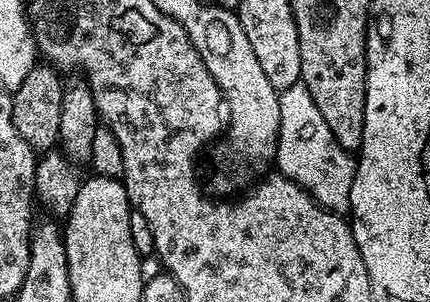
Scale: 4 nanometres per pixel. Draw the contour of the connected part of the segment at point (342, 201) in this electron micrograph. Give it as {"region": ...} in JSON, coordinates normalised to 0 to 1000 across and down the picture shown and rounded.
{"region":[[[705,278],[679,281],[649,308],[649,434],[640,546],[660,586],[702,613],[721,652],[767,705],[802,712],[812,702],[812,649],[821,603],[823,523],[770,447],[770,421],[742,381],[723,301]]]}

